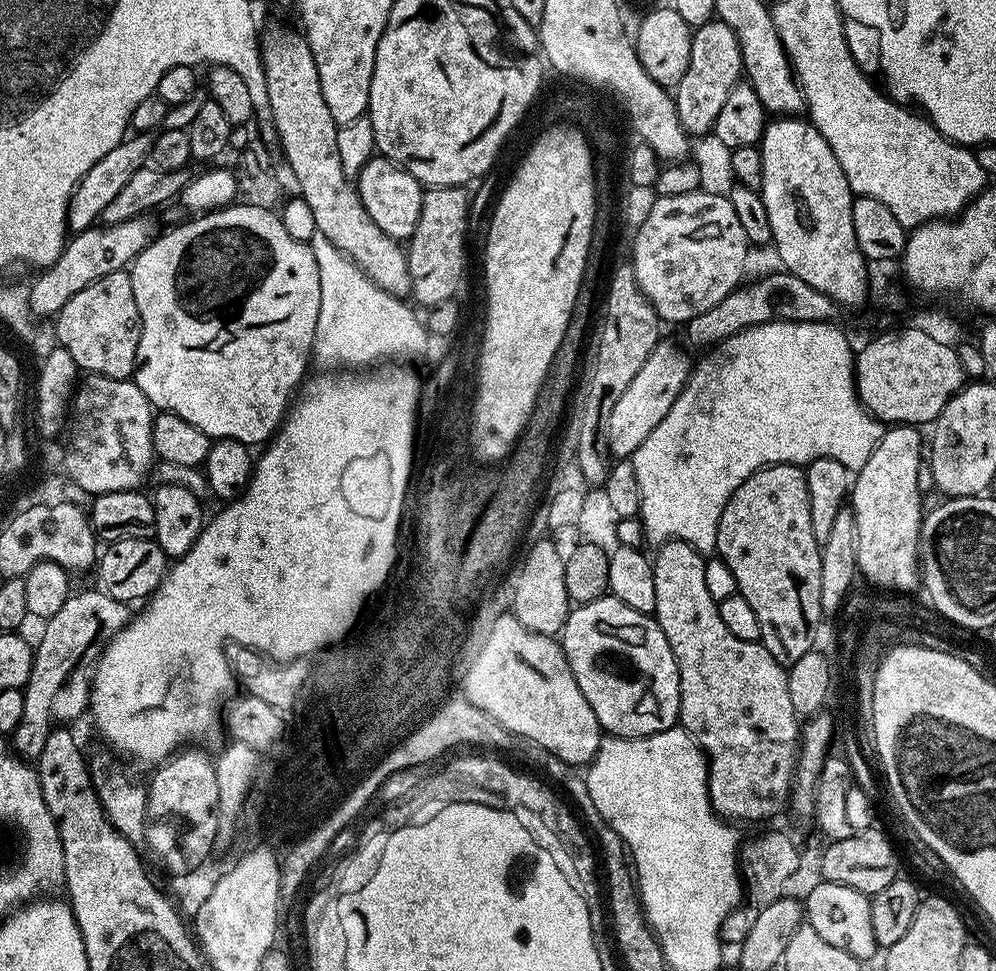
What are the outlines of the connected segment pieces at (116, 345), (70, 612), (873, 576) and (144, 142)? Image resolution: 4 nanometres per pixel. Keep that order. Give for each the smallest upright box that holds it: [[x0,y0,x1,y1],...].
[[54,271,140,380],[10,590,128,761],[850,426,922,594],[68,131,156,233]]

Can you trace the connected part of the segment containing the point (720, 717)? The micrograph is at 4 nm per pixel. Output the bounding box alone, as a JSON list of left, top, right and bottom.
[652,540,798,821]

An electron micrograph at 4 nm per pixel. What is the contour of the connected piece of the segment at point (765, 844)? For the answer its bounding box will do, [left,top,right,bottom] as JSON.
[720,830,800,946]

